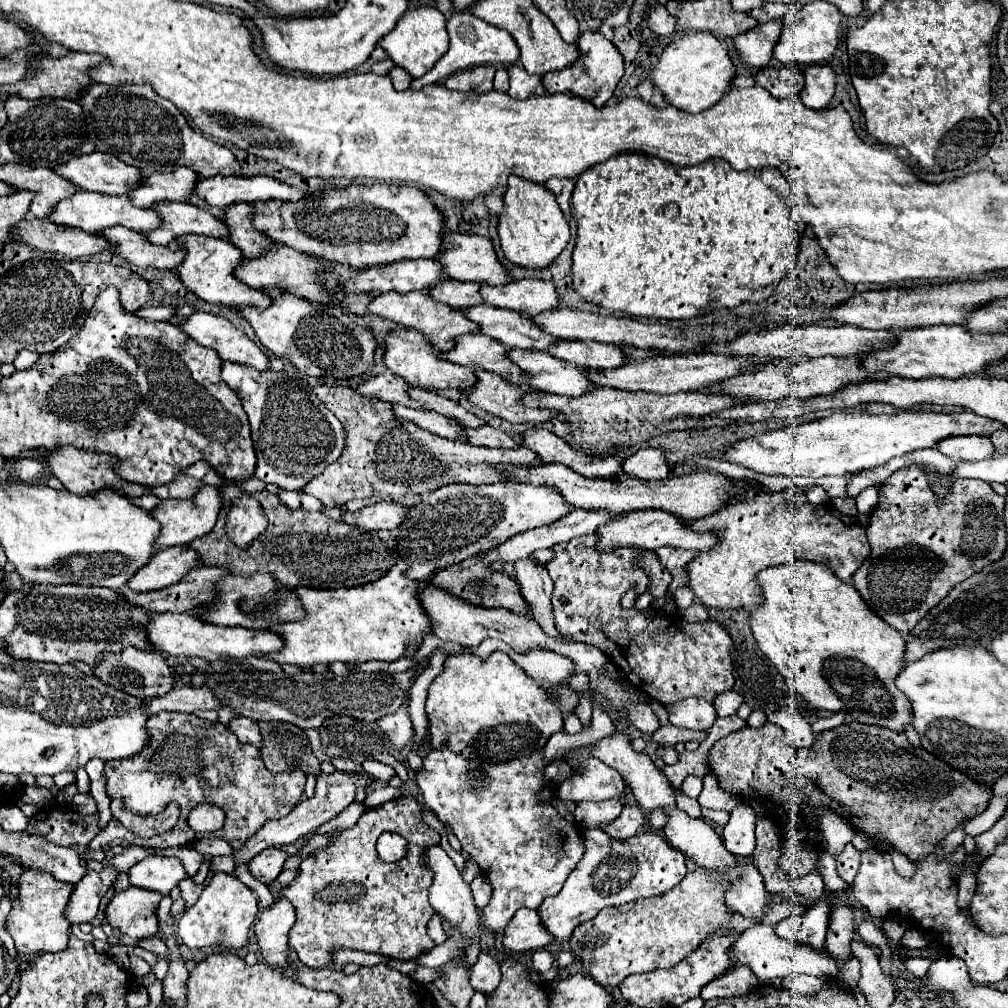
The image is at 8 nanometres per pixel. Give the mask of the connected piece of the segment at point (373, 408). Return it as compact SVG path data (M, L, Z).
M314 385L314 393L346 427L346 447L340 459L328 465L322 475L304 487L304 493L318 497L328 509L340 509L352 499L364 499L370 495L394 499L404 493L430 493L450 483L506 483L510 479L502 471L496 471L496 465L534 467L536 463L542 463L540 457L528 447L490 449L442 439L416 427L412 421L392 415L394 411L390 403L364 397L356 389Z

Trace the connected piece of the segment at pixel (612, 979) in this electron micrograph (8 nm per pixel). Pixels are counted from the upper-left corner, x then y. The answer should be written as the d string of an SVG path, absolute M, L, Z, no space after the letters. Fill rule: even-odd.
M698 867L664 895L638 899L620 907L606 907L596 915L596 919L576 927L570 937L572 953L580 961L582 971L604 987L618 987L622 979L632 973L674 967L696 951L708 935L720 929L742 933L754 925L754 921L728 909L724 901L728 883L726 875Z

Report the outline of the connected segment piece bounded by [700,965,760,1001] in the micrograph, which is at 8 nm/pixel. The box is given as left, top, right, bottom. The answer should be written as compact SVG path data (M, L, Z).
M734 965L732 969L726 971L726 975L720 975L716 981L708 983L702 991L702 999L726 999L726 997L740 997L746 995L750 989L760 985L756 975L744 967L744 965Z

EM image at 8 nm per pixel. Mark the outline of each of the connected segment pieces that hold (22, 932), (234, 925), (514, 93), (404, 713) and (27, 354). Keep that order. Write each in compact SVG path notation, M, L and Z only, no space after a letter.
M28 869L20 875L20 899L14 901L12 911L8 915L10 935L14 937L16 951L20 955L56 953L68 947L68 935L72 929L72 923L66 919L66 907L72 891L74 891L72 883L58 881L44 871Z
M214 873L196 905L186 909L182 919L178 921L178 935L190 949L204 949L216 945L240 949L246 945L248 931L252 921L256 919L256 913L258 913L256 895L236 875Z
M520 63L510 65L508 73L510 73L510 89L508 89L510 97L514 97L514 99L526 99L532 93L536 93L538 83L540 83L540 93L536 93L536 95L544 95L546 93L546 89L542 85L542 77L540 75L530 75Z
M408 699L396 713L382 717L378 721L378 731L382 731L390 739L394 751L400 751L400 747L406 747L412 741L412 721L408 715Z
M20 351L18 359L14 359L14 367L16 367L16 369L28 369L28 367L32 367L32 363L36 363L38 357L40 357L38 353L32 353L32 351Z

